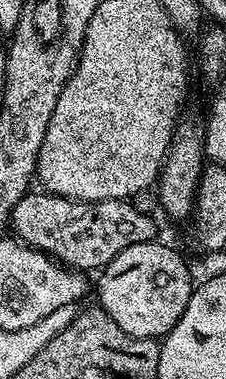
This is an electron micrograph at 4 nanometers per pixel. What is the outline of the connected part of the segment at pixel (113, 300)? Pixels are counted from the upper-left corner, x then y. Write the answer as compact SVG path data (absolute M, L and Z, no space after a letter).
M160 241L129 245L102 268L98 306L102 307L125 333L142 339L162 340L177 325L193 290L187 263L171 247Z

